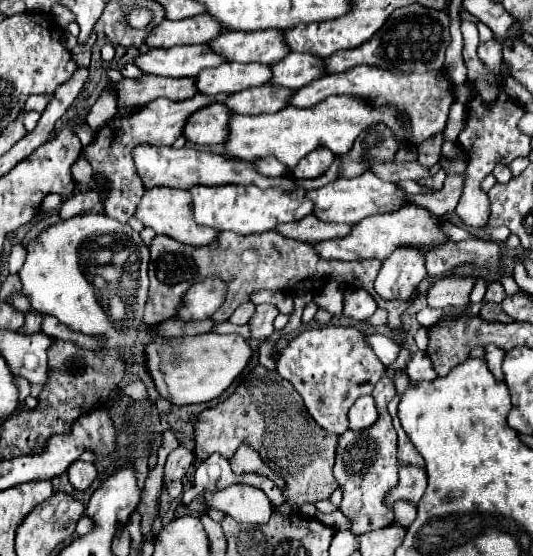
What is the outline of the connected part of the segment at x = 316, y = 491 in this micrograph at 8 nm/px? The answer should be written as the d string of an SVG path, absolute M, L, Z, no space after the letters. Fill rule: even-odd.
M261 365L255 367L241 381L237 391L229 399L217 403L211 409L205 409L195 419L195 443L197 443L195 455L197 455L197 459L207 459L211 453L221 453L223 457L231 459L233 453L237 451L237 449L233 449L233 445L237 447L239 443L249 443L261 455L261 459L287 481L287 489L283 495L287 497L287 501L291 505L305 505L305 503L317 503L321 499L329 499L329 495L339 487L333 477L337 439L339 439L339 435L329 435L329 431L325 431L323 427L317 427L317 423L313 423L313 417L305 411L301 395L297 393L297 389L293 389L293 385L287 379L283 379L279 373L267 371Z

